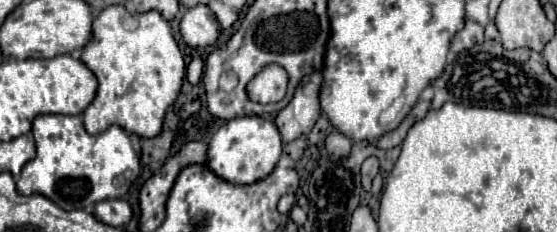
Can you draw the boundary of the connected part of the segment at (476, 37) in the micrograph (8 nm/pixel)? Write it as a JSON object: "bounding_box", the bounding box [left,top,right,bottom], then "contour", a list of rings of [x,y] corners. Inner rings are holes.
{"bounding_box":[451,19,483,53],"contour":[[[465,19],[465,25],[459,33],[455,33],[455,37],[451,39],[451,51],[459,53],[463,49],[473,47],[475,43],[483,43],[483,27],[479,23],[475,23],[473,19]]]}

